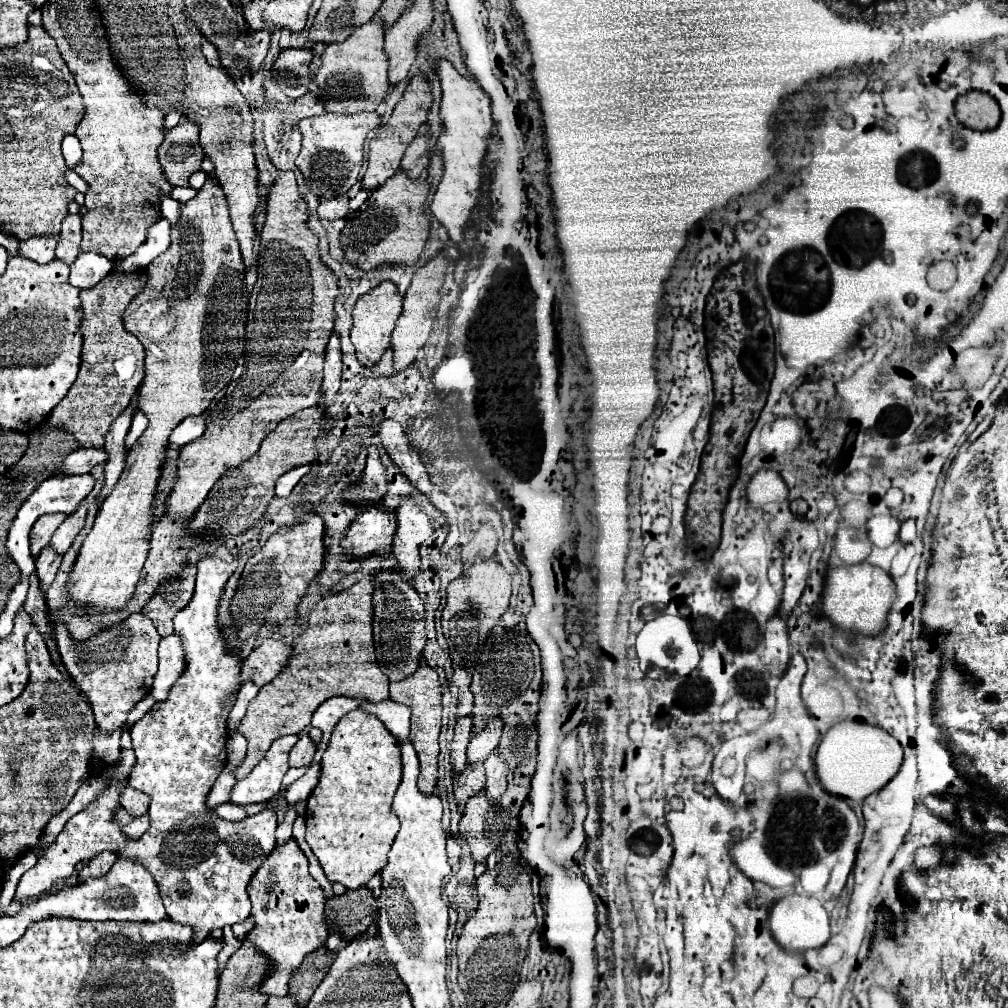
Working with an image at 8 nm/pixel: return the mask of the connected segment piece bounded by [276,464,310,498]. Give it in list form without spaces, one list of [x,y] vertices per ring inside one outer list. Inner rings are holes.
[[[306,464],[306,466],[298,466],[298,468],[286,472],[284,476],[280,476],[278,482],[276,482],[276,496],[282,496],[282,498],[288,496],[288,494],[292,492],[292,488],[300,482],[300,478],[302,478],[308,470],[310,470],[310,466]]]

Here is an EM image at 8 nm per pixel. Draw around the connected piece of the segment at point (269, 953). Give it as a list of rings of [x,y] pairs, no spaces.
[[[292,838],[284,846],[276,846],[264,860],[264,864],[256,870],[254,878],[248,884],[248,896],[252,902],[250,918],[254,918],[254,928],[246,934],[244,940],[252,942],[252,946],[270,960],[270,976],[262,980],[260,992],[264,992],[266,996],[286,996],[292,972],[300,968],[306,954],[324,946],[328,938],[328,928],[324,922],[324,892],[320,892],[320,884],[316,884],[316,880],[310,876],[308,858]]]

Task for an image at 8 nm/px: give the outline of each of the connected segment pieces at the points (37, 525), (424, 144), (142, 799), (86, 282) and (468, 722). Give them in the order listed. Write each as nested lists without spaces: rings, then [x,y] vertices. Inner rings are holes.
[[[44,514],[34,522],[32,532],[30,532],[30,548],[32,548],[34,558],[38,558],[40,550],[50,542],[50,536],[66,520],[66,516],[68,514]]]
[[[422,134],[422,136],[416,136],[412,140],[412,144],[406,148],[406,154],[400,162],[400,170],[406,172],[410,178],[418,180],[422,174],[424,174],[424,168],[428,164],[428,156],[430,150],[428,150],[428,134]]]
[[[128,786],[128,788],[122,792],[122,808],[124,808],[130,816],[134,816],[134,818],[142,816],[142,814],[148,810],[148,804],[150,804],[150,798],[148,798],[144,792],[140,792],[140,790],[134,790],[134,788]]]
[[[82,252],[82,256],[78,256],[70,266],[70,284],[76,288],[92,288],[110,270],[112,270],[112,262],[106,260],[102,254]]]
[[[464,716],[458,720],[454,728],[454,740],[452,740],[452,754],[450,762],[464,762],[466,764],[466,746],[472,736],[472,716]]]

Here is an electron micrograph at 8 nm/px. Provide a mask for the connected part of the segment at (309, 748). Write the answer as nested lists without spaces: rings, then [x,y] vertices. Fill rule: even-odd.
[[[302,734],[300,740],[296,742],[296,746],[292,748],[290,752],[290,758],[288,758],[288,764],[294,766],[294,768],[300,768],[300,766],[308,766],[314,758],[314,752],[316,752],[316,744],[310,740],[308,734]]]

